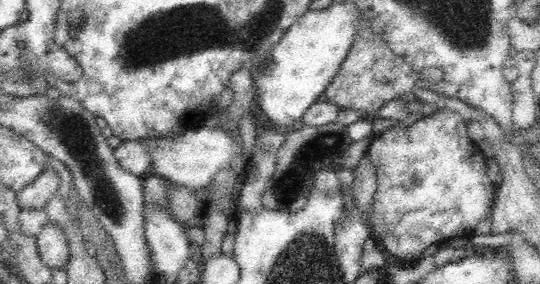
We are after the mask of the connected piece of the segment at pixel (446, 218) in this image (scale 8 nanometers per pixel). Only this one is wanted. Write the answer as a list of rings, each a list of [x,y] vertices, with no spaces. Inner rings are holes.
[[[451,109],[434,111],[409,127],[394,126],[375,135],[367,156],[377,175],[373,212],[367,217],[372,237],[392,255],[402,260],[416,260],[430,245],[444,245],[456,236],[468,238],[477,225],[493,212],[496,184],[485,172],[487,159],[478,143],[467,133],[467,120]]]

